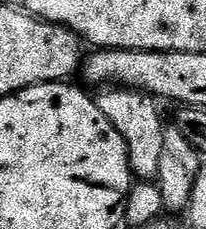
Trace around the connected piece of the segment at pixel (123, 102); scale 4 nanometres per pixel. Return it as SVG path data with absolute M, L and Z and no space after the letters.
M106 85L99 91L102 92L97 92L97 105L104 113L104 117L112 121L116 133L124 137L133 178L138 181L157 180L160 169L160 152L164 145L164 133L168 127L167 124L162 124L162 115L158 112L157 105L159 104L155 96L121 85Z

